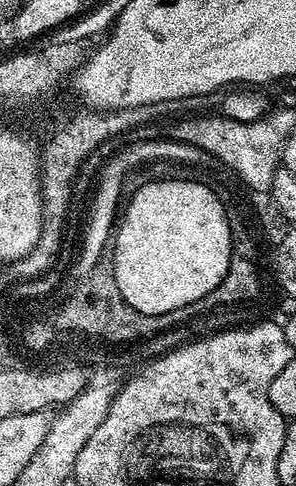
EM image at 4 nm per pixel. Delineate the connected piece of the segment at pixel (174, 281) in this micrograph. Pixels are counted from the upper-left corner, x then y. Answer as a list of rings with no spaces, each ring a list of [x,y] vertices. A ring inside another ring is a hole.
[[[150,181],[142,185],[135,192],[129,194],[129,200],[134,205],[127,203],[120,220],[116,225],[116,260],[118,260],[118,282],[120,288],[126,292],[126,297],[134,301],[132,307],[144,315],[164,315],[168,311],[176,311],[176,307],[188,307],[188,303],[196,303],[197,297],[202,297],[218,277],[222,277],[222,269],[226,269],[226,228],[232,225],[232,218],[226,214],[222,201],[202,181]]]

